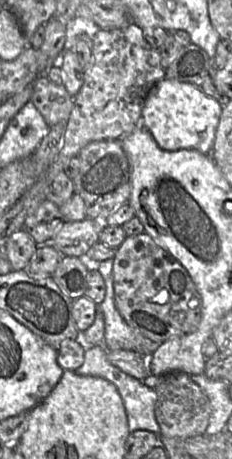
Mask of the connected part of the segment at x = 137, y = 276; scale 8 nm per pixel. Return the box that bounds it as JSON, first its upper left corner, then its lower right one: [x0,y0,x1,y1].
[113,232,202,343]

